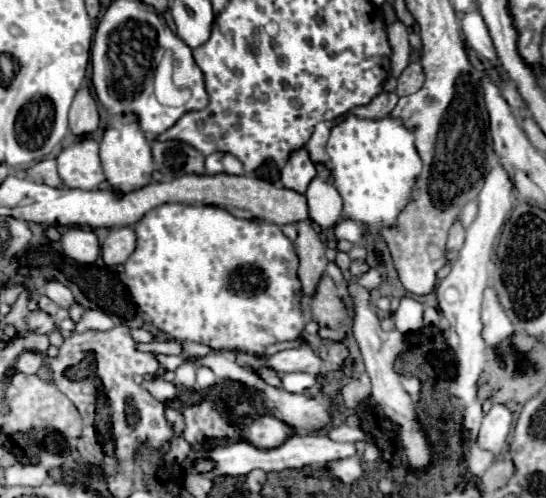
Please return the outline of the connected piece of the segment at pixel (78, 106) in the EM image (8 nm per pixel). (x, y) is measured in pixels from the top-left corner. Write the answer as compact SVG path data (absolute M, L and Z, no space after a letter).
M80 87L70 107L70 131L76 137L90 135L98 129L98 103L90 87Z

